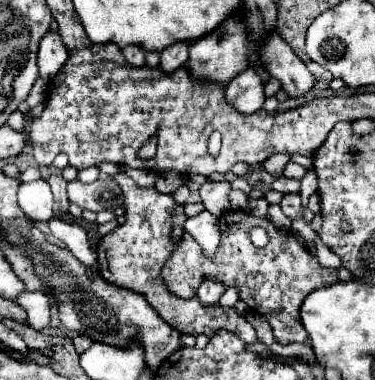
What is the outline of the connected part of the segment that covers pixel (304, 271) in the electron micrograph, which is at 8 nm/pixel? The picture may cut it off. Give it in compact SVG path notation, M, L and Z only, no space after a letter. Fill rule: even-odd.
M231 210L221 214L219 218L221 242L215 254L203 254L201 246L195 242L191 234L183 234L179 244L175 246L173 254L165 262L161 276L169 292L179 298L193 298L197 288L205 280L221 282L225 288L237 288L239 298L257 314L265 316L273 328L273 336L279 344L291 342L307 342L307 330L301 324L299 308L307 294L321 286L335 284L337 270L323 268L313 254L301 244L293 232L289 230L275 230L275 226L267 218L257 218L245 210ZM253 226L263 226L269 232L269 244L265 248L255 248L253 242L247 238Z

